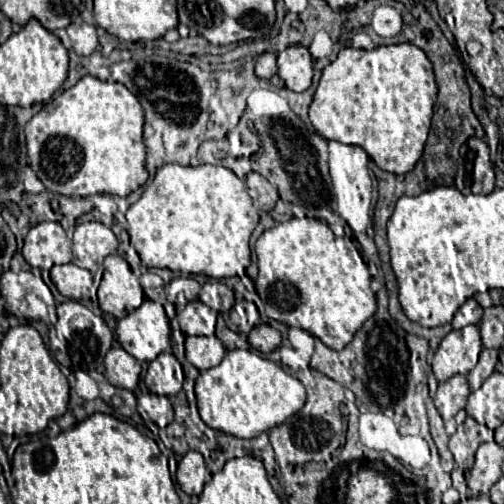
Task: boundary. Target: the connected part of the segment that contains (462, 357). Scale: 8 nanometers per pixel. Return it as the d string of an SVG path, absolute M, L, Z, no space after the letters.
M477 325L451 331L433 355L433 373L437 381L447 381L457 373L469 373L477 365L481 349L483 345Z

